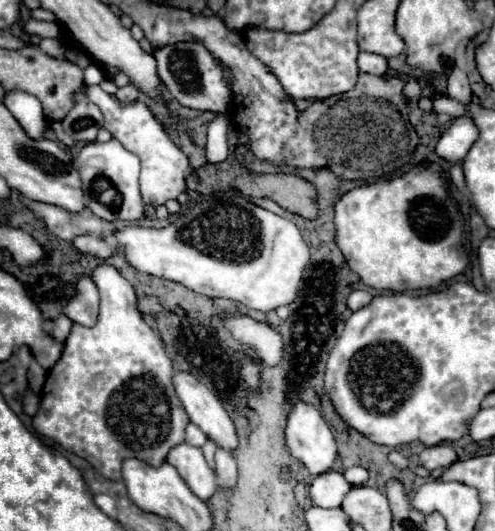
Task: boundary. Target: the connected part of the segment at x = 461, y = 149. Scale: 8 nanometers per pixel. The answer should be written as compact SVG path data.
M463 114L451 120L449 128L441 134L437 142L437 154L451 164L457 164L465 158L473 142L479 138L479 128L475 126L471 114Z

